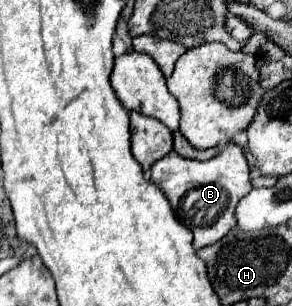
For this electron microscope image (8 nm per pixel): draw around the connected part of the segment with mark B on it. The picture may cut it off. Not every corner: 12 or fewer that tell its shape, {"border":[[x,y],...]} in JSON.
{"border":[[244,149],[176,151],[150,167],[194,249],[236,225],[252,191]]}

